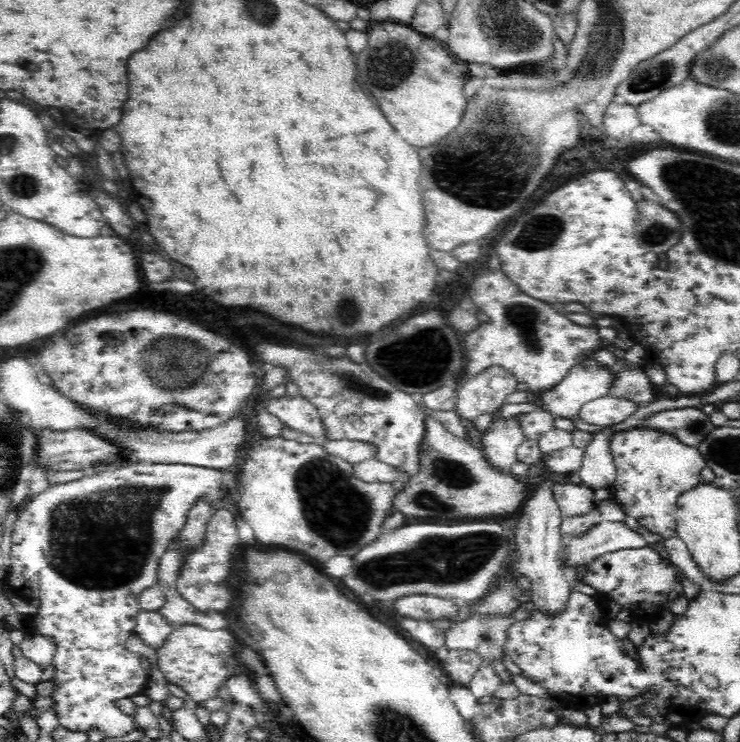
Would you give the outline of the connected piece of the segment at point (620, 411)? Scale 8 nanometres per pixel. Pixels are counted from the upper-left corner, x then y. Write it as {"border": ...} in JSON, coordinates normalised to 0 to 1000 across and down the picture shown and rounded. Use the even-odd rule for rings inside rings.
{"border":[[[822,531],[788,544],[780,562],[792,571],[824,574],[854,561],[862,549],[861,542]]]}

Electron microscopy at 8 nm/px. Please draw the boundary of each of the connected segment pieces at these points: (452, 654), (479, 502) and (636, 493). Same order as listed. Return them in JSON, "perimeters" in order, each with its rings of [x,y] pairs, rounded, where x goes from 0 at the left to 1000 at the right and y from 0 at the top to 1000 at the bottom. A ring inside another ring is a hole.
{"perimeters":[[[[605,875],[603,887],[597,889],[603,908],[608,911],[607,919],[631,922],[638,916],[639,908],[650,898],[650,884],[639,876]]],[[[580,555],[576,585],[568,604],[568,633],[546,647],[546,658],[532,668],[530,685],[557,698],[588,702],[662,701],[695,693],[711,677],[720,658],[692,636],[669,631],[653,613],[624,590],[611,586]]],[[[857,575],[830,584],[823,601],[834,631],[826,660],[842,689],[862,701],[865,709],[904,726],[915,722],[912,686],[922,663],[949,650],[947,636],[955,629],[943,602],[916,593],[908,584],[881,575]]]]}

